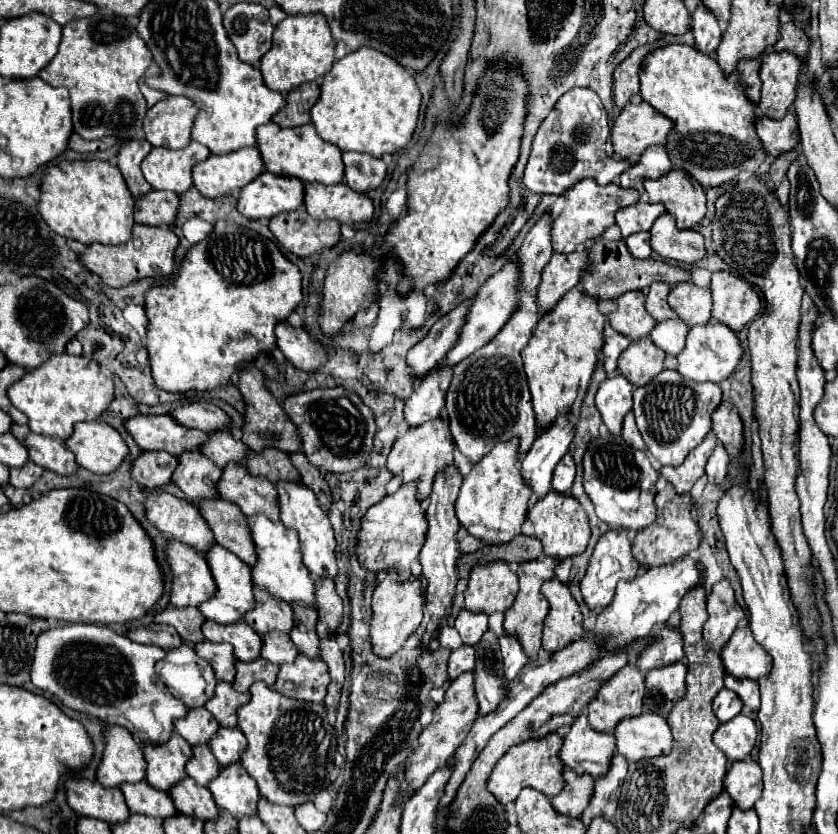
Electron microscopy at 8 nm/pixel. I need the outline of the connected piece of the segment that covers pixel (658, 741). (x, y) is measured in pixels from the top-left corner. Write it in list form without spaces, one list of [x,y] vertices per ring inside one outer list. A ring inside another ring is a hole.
[[[651,712],[619,722],[615,728],[615,738],[617,752],[623,754],[629,762],[665,756],[673,746],[673,734],[667,720]]]

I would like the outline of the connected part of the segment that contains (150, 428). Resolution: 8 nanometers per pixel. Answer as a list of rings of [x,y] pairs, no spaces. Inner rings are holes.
[[[135,416],[127,420],[125,426],[133,434],[135,442],[149,452],[165,450],[173,456],[181,456],[183,452],[199,452],[207,442],[207,434],[181,426],[171,416]]]

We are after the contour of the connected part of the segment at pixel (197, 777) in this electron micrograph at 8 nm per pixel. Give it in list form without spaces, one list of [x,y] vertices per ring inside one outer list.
[[[195,746],[195,758],[191,760],[191,766],[187,766],[187,774],[201,786],[209,786],[213,778],[219,776],[219,762],[215,762],[215,756],[211,754],[209,746]]]

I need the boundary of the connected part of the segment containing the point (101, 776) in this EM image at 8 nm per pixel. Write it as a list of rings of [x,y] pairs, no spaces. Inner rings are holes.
[[[119,726],[107,728],[105,754],[97,770],[97,780],[105,788],[121,788],[121,784],[135,784],[147,778],[147,762],[143,746],[129,730]]]

